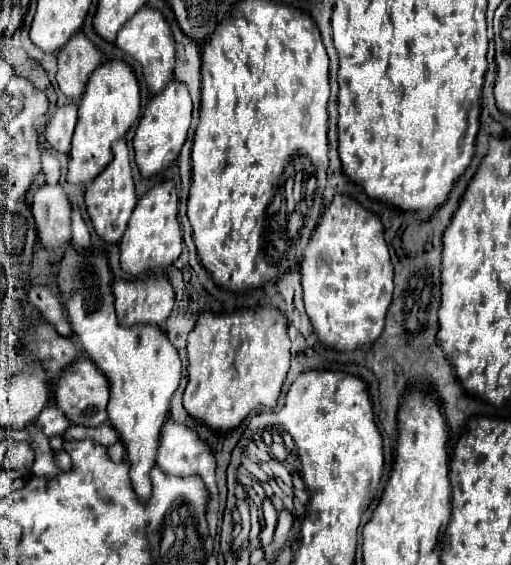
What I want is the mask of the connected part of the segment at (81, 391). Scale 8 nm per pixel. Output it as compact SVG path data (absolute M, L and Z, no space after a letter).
M81 358L81 362L75 362L61 374L61 380L55 392L55 402L57 402L57 408L61 408L61 412L67 414L67 418L71 418L73 424L101 426L109 420L109 414L107 414L109 382L105 374L101 374L101 370L97 370L97 366L89 358Z

